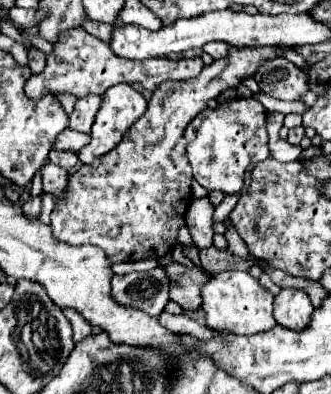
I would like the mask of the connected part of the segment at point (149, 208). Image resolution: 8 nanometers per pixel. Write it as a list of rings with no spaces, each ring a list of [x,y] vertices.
[[[231,47],[231,53],[223,59],[215,59],[211,65],[205,65],[199,77],[191,81],[163,81],[149,99],[149,107],[141,119],[131,125],[121,143],[111,149],[107,155],[97,157],[89,165],[81,165],[69,179],[67,195],[57,203],[51,213],[51,229],[59,241],[71,245],[97,245],[107,253],[111,263],[137,261],[137,259],[159,259],[173,249],[177,241],[177,231],[185,223],[185,211],[191,203],[191,165],[187,161],[183,131],[191,119],[201,113],[211,99],[217,99],[227,89],[237,89],[243,79],[253,77],[263,63],[279,57],[283,49],[293,47]]]

